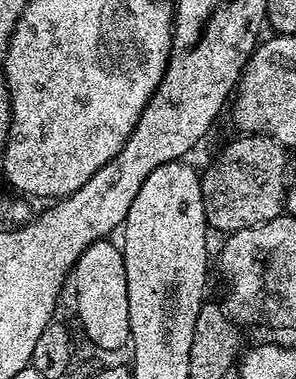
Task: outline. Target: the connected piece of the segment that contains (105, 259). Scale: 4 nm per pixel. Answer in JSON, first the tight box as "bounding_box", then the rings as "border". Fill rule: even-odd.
{"bounding_box":[74,239,132,351],"border":[[[100,239],[80,255],[74,268],[76,279],[76,315],[84,335],[104,351],[127,348],[130,343],[130,309],[132,301],[126,289],[124,252],[108,239]]]}

